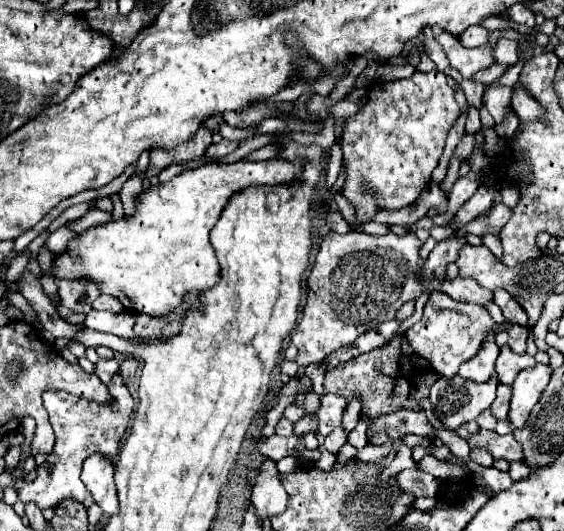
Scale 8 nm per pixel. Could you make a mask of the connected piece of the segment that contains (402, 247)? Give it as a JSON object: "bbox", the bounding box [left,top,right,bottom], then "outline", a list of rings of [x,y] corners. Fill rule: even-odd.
{"bbox":[291,230,423,366],"outline":[[[351,230],[347,234],[335,234],[329,232],[321,240],[321,248],[315,260],[315,266],[307,278],[309,294],[307,294],[307,306],[303,308],[303,316],[297,324],[297,328],[291,334],[291,342],[297,346],[299,356],[297,364],[299,366],[309,366],[313,362],[323,362],[323,358],[345,346],[355,342],[355,338],[377,324],[385,320],[393,320],[397,310],[407,302],[417,298],[423,292],[423,286],[417,284],[415,280],[415,270],[419,268],[419,248],[421,242],[417,240],[415,234],[407,236],[397,236],[397,234],[385,234],[385,236],[371,236],[361,230]]]}

